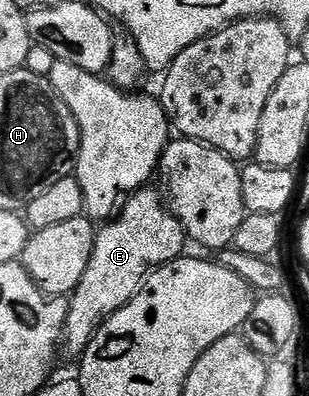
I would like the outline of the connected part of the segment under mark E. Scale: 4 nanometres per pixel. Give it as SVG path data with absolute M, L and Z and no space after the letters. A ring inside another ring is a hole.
M143 189L134 192L123 202L116 217L103 226L106 228L103 231L101 228L95 234L94 248L92 249L92 257L88 261L88 269L84 269L84 277L80 277L80 285L68 299L70 308L66 318L64 336L65 354L67 351L74 357L82 356L88 349L94 334L104 325L104 321L108 317L112 317L112 313L119 311L141 289L142 284L146 282L146 278L150 276L152 271L157 271L159 267L163 267L174 259L183 258L185 251L182 250L185 249L186 243L188 244L186 230L182 228L182 222L174 216L173 210L164 205L163 196L161 199L156 192L150 190Z

